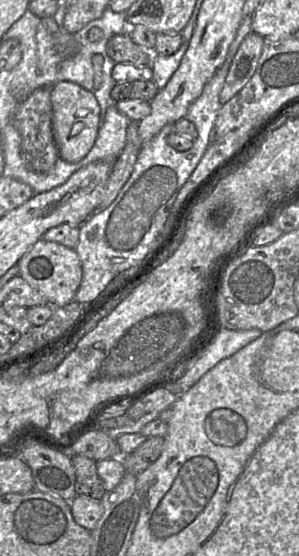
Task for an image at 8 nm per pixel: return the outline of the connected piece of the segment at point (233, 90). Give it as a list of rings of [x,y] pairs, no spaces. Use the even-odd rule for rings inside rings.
[[[254,32],[241,42],[228,70],[220,91],[219,100],[223,105],[235,96],[253,76],[264,44],[264,38]]]

